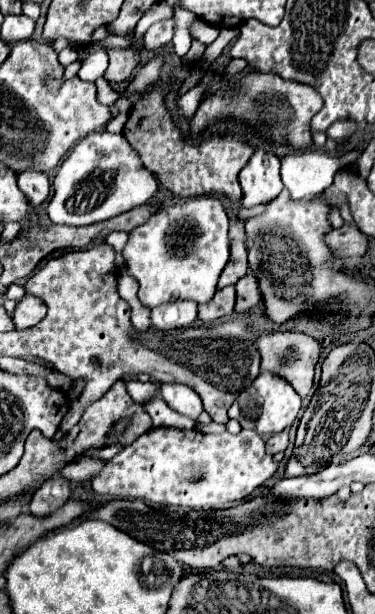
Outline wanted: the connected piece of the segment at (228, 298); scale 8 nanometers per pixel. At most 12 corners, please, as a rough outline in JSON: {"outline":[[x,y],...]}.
{"outline":[[234,286],[216,290],[198,306],[198,318],[212,322],[230,316],[236,306]]}

